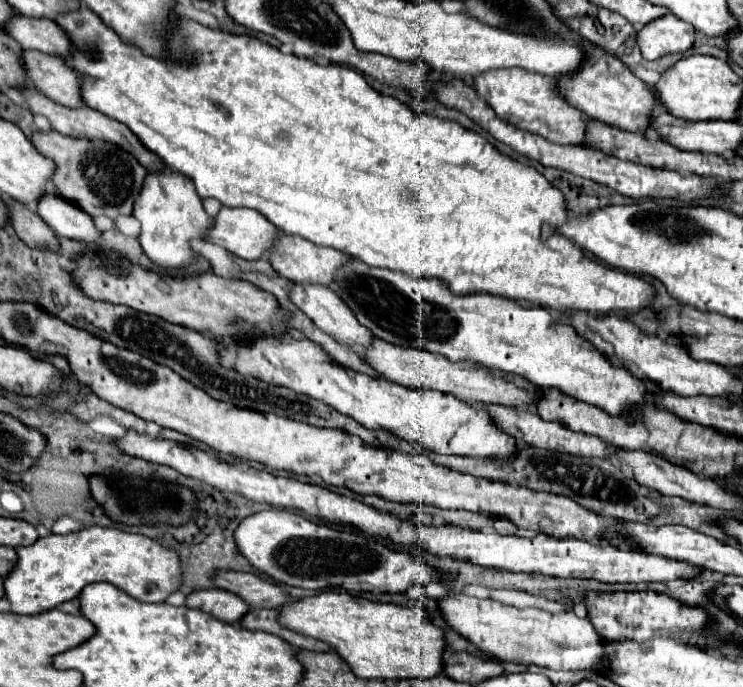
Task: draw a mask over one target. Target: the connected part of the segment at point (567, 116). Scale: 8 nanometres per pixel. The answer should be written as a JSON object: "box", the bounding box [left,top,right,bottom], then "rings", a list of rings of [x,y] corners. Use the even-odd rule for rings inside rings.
{"box":[472,67,588,145],"rings":[[[522,67],[508,69],[492,69],[474,77],[472,81],[476,93],[496,111],[502,121],[516,125],[518,129],[542,135],[544,139],[560,145],[582,145],[584,143],[584,127],[588,117],[568,105],[556,91],[556,81],[548,75],[540,75]]]}

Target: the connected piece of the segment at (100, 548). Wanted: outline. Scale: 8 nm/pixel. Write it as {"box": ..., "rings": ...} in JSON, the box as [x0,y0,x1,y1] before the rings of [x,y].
{"box":[4,525,180,615],"rings":[[[92,525],[68,535],[50,533],[46,537],[36,539],[36,543],[28,547],[16,547],[16,555],[18,555],[16,567],[4,579],[4,591],[6,591],[6,599],[10,601],[12,613],[22,613],[22,615],[54,609],[60,603],[78,597],[84,585],[96,583],[96,581],[112,583],[114,587],[122,589],[130,597],[138,601],[148,601],[148,603],[160,603],[180,587],[180,561],[172,549],[166,549],[144,535],[126,533],[114,527]]]}

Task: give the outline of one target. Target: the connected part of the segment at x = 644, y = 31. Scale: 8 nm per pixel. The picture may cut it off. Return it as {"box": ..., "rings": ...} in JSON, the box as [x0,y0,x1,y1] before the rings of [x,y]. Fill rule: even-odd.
{"box":[636,13,694,61],"rings":[[[666,13],[666,17],[658,17],[644,25],[636,33],[636,41],[644,59],[652,61],[664,53],[684,53],[692,47],[694,27],[672,17],[672,13]]]}

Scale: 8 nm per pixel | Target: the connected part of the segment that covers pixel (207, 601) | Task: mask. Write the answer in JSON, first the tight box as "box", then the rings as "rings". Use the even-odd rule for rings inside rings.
{"box":[186,589,250,623],"rings":[[[200,589],[186,595],[186,605],[192,609],[200,609],[224,623],[236,623],[240,617],[250,609],[240,599],[240,613],[238,613],[238,597],[234,593],[222,589]]]}

